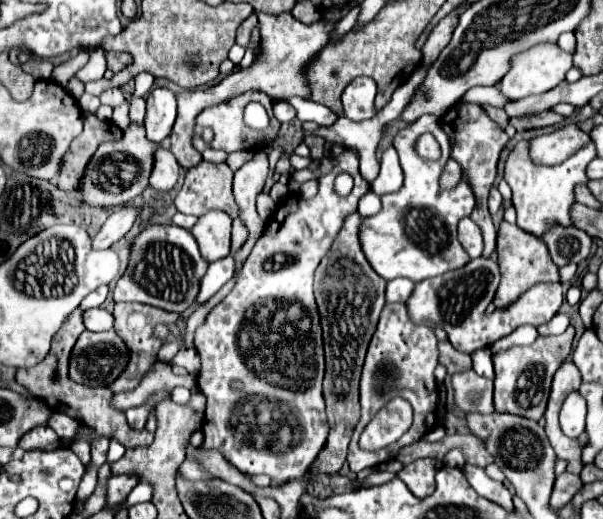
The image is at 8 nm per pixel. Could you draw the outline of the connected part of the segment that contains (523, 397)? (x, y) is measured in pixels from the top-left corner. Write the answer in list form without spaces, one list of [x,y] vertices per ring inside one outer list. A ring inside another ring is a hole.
[[[569,325],[565,333],[551,337],[537,337],[531,345],[513,347],[493,355],[495,365],[495,411],[523,415],[539,421],[545,413],[545,405],[551,391],[551,381],[559,365],[569,357],[575,329]]]

